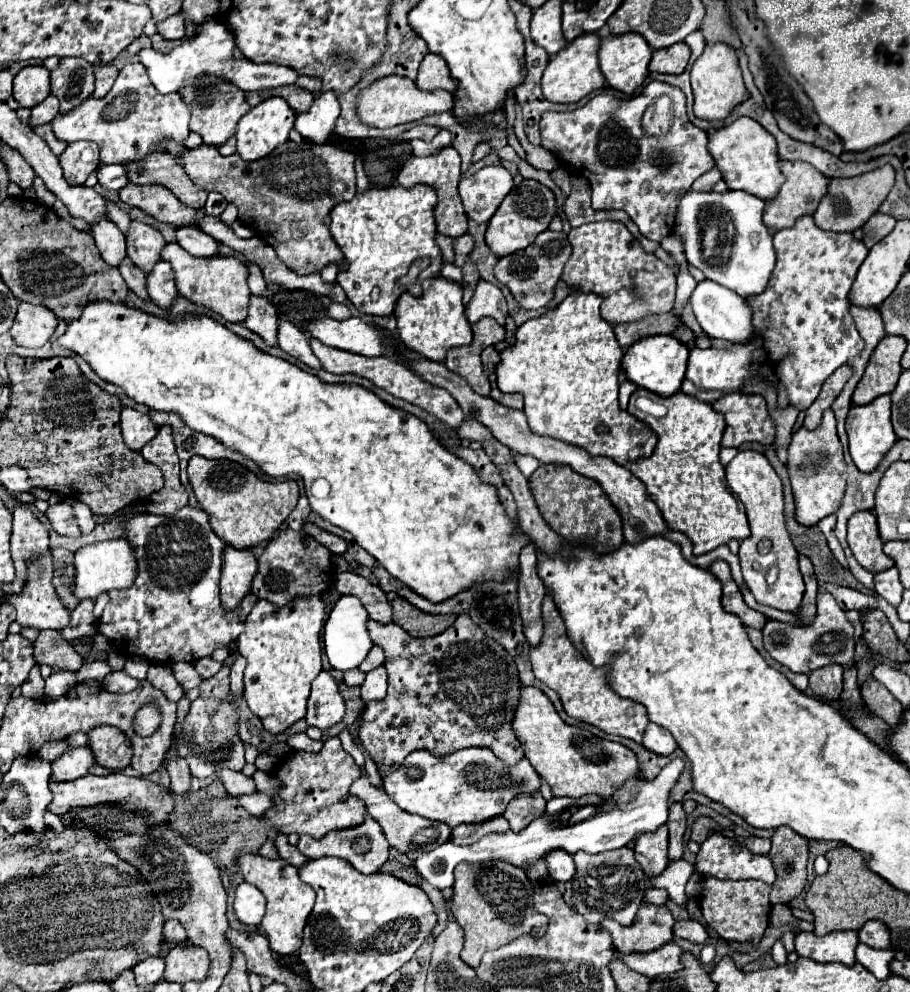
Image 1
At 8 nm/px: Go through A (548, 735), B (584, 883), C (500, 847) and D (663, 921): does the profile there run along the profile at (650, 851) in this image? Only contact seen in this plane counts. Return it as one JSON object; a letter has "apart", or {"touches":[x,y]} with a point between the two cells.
{"A":"apart","B":{"touches":[639,865]},"C":{"touches":[650,831]},"D":"apart"}

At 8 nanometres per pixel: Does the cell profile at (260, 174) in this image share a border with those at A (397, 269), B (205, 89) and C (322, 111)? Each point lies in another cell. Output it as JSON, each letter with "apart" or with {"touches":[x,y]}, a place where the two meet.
{"A":{"touches":[329,227]},"B":{"touches":[210,144]},"C":{"touches":[317,143]}}

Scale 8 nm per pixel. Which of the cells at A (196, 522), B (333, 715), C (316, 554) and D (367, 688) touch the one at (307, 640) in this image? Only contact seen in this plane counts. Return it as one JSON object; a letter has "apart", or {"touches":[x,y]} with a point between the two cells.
{"A":{"touches":[241,633]},"B":{"touches":[309,692]},"C":{"touches":[289,601]},"D":"apart"}

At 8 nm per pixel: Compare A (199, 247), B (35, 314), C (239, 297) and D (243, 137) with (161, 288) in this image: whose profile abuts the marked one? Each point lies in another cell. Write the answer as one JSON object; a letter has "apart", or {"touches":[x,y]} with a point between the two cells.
{"A":"apart","B":"apart","C":{"touches":[173,273]},"D":"apart"}

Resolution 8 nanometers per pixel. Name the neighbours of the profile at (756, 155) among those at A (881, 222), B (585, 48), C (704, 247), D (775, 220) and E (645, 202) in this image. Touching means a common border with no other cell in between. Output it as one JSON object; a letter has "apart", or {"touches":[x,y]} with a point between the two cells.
{"A":"apart","B":"apart","C":{"touches":[748,193]},"D":{"touches":[782,182]},"E":{"touches":[709,151]}}

